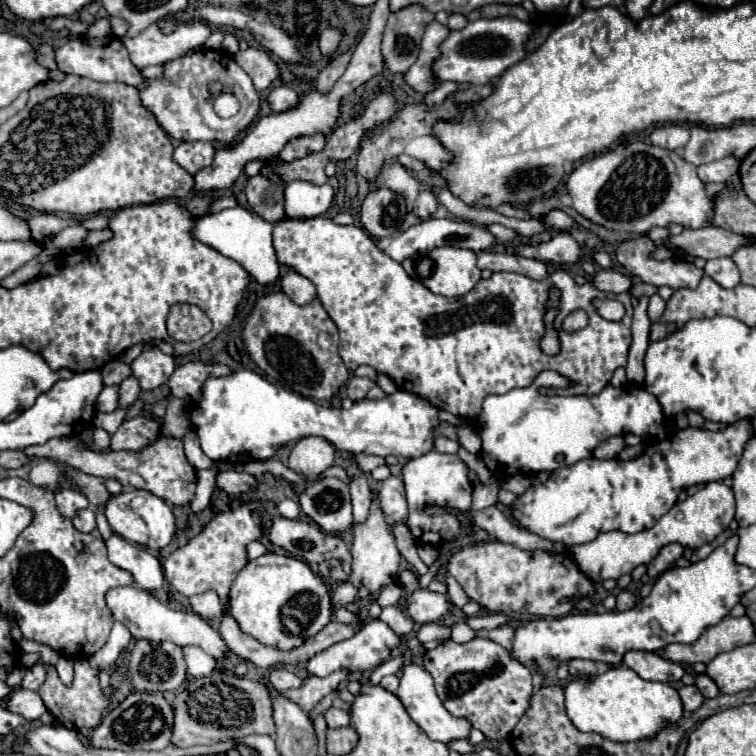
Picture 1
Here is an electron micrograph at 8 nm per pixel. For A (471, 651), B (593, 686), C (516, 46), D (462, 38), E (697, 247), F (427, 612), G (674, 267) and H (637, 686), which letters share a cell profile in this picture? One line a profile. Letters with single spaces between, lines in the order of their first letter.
A
B H
C D
E
F
G

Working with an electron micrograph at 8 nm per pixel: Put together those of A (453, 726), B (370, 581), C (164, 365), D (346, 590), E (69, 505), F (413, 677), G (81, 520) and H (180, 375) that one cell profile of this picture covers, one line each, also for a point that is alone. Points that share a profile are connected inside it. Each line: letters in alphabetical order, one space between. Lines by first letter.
A F
B
C
D
E
G
H

